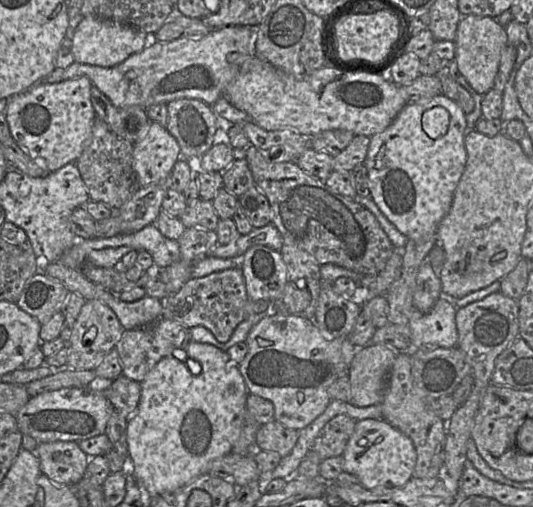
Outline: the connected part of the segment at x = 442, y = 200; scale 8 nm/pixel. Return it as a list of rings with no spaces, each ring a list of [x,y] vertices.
[[[440,94],[428,100],[407,102],[384,131],[371,136],[364,160],[371,198],[403,235],[437,233],[466,166],[466,134],[462,107]]]

